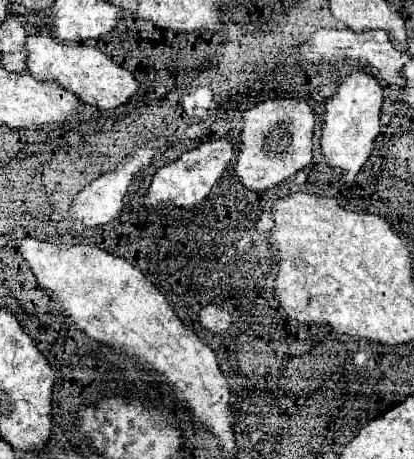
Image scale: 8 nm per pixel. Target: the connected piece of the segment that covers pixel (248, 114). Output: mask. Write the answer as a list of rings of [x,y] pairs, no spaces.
[[[271,99],[243,113],[243,129],[237,141],[239,153],[235,163],[235,175],[243,181],[243,185],[251,185],[253,189],[269,189],[311,163],[315,115],[305,117],[303,113],[297,113],[297,109],[311,107],[301,99]]]

